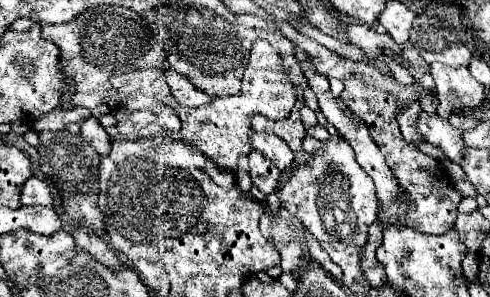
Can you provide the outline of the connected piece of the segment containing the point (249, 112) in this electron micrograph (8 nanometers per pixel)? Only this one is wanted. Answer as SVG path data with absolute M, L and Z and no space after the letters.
M278 56L278 74L272 76L262 74L262 66L260 70L254 70L254 66L250 66L248 62L242 78L240 95L216 98L210 106L202 106L202 108L176 108L176 114L182 120L182 134L188 142L192 142L214 164L222 168L234 168L238 164L238 156L248 154L252 150L248 142L248 134L252 130L251 117L254 114L261 114L268 116L270 120L282 120L290 116L294 104L296 104L296 88L282 72L280 56Z

